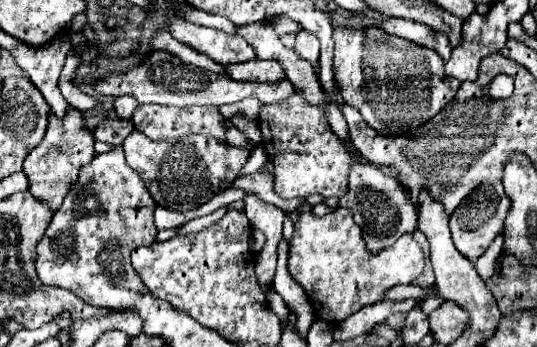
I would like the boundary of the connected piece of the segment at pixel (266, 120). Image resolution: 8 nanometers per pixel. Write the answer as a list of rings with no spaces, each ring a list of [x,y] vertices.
[[[293,93],[291,97],[261,107],[259,129],[263,135],[263,147],[275,167],[275,193],[281,199],[307,197],[319,193],[323,197],[343,197],[347,191],[347,175],[351,167],[351,155],[345,151],[345,145],[335,137],[335,133],[327,127],[327,117],[319,107],[311,107],[301,93]]]

